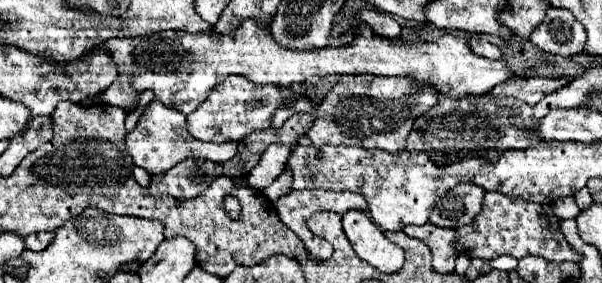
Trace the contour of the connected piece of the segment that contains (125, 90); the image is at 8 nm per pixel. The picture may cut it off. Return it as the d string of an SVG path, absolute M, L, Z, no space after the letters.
M246 20L244 26L240 26L232 34L216 34L216 32L204 32L204 34L190 34L182 30L164 30L156 32L150 36L140 36L140 38L112 38L106 42L108 50L116 58L118 64L118 80L108 88L108 92L102 92L102 102L118 106L126 112L132 112L136 106L138 94L142 90L152 90L160 102L164 102L170 108L176 108L184 114L194 112L204 96L220 84L226 76L230 74L240 74L246 76L248 80L256 84L276 84L276 86L290 86L296 82L308 82L314 76L328 76L328 74L376 74L376 76L412 76L420 84L432 84L438 92L450 94L454 98L460 98L464 94L484 94L490 88L516 78L514 72L508 70L504 60L490 60L482 58L472 52L468 40L464 36L440 36L434 42L414 42L414 44L404 44L404 42L384 42L384 40L374 40L372 38L372 28L364 24L362 34L358 40L354 40L350 46L340 46L340 48L320 48L316 52L290 52L288 48L280 48L270 38L268 26Z

